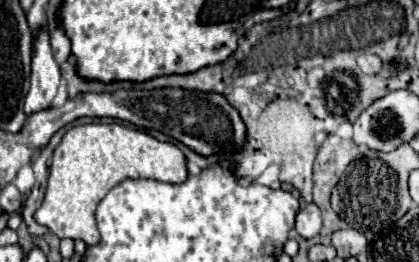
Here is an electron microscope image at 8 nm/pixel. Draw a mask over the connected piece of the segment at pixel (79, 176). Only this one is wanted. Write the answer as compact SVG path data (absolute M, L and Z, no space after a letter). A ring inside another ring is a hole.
M121 124L75 126L65 132L53 152L45 200L35 212L35 220L59 238L83 240L89 246L97 244L99 230L95 208L113 186L127 178L153 178L167 184L183 184L187 180L185 154L175 144L159 142L145 132L127 130Z

